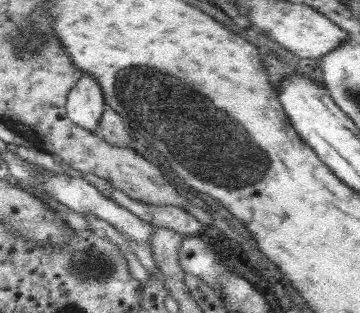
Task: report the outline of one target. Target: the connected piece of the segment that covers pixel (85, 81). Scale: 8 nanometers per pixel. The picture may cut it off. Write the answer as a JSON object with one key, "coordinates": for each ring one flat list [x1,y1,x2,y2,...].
{"coordinates":[[84,74,66,100,67,119,83,130,95,132,105,110,100,87,92,77]]}

